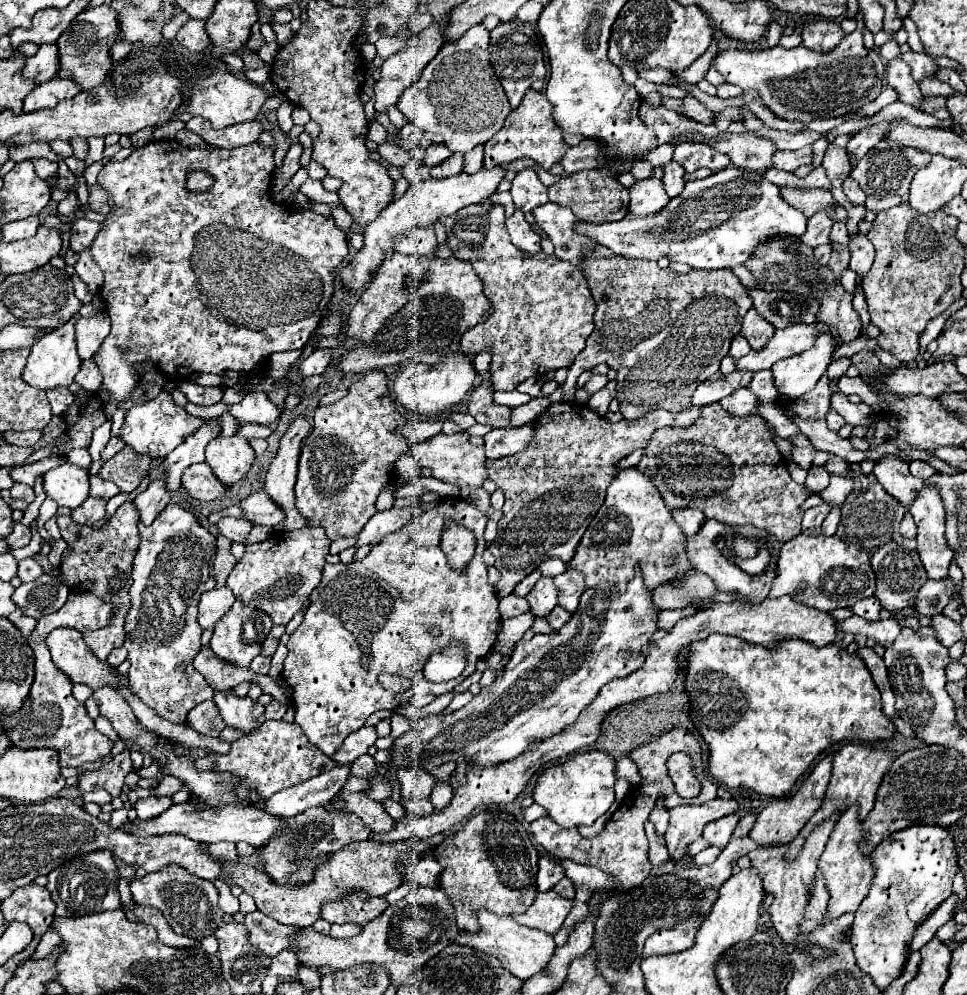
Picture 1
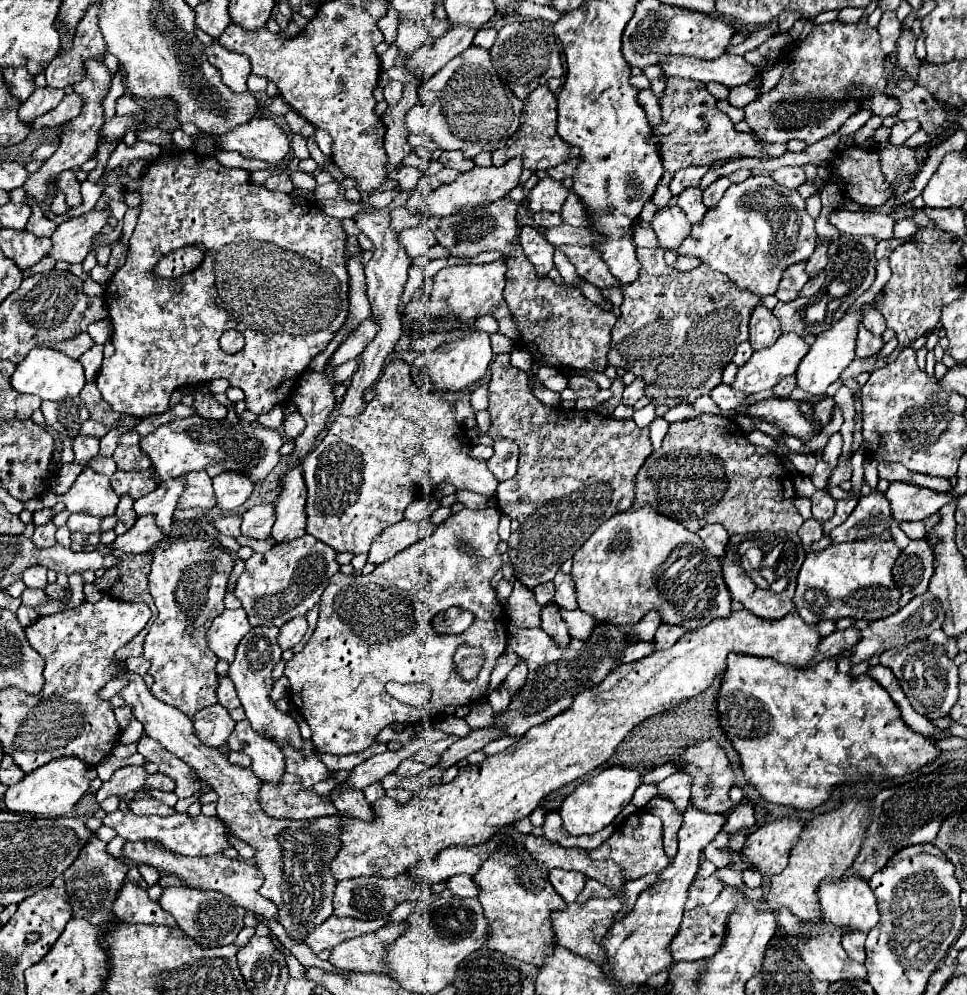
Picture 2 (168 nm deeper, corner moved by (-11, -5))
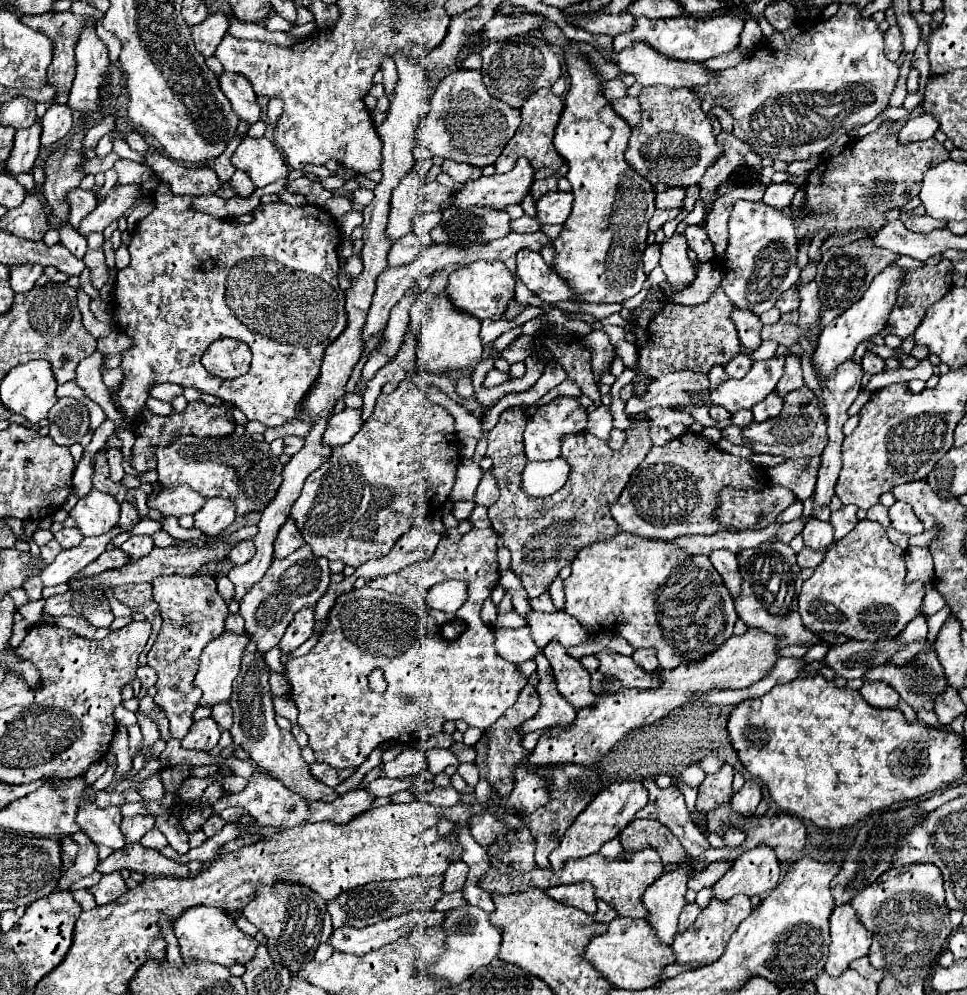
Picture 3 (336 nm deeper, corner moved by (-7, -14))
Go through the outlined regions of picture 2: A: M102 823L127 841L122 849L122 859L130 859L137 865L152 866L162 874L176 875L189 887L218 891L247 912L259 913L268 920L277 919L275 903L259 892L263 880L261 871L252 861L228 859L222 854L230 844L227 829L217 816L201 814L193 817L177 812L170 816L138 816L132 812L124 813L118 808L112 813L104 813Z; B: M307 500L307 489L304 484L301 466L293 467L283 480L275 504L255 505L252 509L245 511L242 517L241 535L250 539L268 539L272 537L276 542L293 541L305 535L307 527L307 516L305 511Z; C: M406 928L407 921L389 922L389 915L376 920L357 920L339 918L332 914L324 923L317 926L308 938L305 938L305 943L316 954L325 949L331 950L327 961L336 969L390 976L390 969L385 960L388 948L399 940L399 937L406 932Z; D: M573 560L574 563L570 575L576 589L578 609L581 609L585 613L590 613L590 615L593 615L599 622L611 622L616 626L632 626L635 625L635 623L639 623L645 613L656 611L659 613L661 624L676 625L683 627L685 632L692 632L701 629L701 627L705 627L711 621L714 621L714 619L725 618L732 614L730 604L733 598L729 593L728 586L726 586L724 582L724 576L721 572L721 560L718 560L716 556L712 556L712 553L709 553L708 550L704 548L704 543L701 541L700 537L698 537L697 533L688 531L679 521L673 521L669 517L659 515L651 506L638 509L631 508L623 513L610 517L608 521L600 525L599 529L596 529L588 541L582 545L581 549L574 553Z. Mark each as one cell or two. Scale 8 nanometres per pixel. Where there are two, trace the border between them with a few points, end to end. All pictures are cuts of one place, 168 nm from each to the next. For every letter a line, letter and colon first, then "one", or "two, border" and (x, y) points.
A: two, border (127, 842), (146, 839), (155, 840), (169, 850), (190, 856), (221, 852)
B: two, border (275, 504), (275, 520), (271, 526), (271, 536)
C: two, border (388, 923), (371, 932), (344, 940), (331, 950)
D: one

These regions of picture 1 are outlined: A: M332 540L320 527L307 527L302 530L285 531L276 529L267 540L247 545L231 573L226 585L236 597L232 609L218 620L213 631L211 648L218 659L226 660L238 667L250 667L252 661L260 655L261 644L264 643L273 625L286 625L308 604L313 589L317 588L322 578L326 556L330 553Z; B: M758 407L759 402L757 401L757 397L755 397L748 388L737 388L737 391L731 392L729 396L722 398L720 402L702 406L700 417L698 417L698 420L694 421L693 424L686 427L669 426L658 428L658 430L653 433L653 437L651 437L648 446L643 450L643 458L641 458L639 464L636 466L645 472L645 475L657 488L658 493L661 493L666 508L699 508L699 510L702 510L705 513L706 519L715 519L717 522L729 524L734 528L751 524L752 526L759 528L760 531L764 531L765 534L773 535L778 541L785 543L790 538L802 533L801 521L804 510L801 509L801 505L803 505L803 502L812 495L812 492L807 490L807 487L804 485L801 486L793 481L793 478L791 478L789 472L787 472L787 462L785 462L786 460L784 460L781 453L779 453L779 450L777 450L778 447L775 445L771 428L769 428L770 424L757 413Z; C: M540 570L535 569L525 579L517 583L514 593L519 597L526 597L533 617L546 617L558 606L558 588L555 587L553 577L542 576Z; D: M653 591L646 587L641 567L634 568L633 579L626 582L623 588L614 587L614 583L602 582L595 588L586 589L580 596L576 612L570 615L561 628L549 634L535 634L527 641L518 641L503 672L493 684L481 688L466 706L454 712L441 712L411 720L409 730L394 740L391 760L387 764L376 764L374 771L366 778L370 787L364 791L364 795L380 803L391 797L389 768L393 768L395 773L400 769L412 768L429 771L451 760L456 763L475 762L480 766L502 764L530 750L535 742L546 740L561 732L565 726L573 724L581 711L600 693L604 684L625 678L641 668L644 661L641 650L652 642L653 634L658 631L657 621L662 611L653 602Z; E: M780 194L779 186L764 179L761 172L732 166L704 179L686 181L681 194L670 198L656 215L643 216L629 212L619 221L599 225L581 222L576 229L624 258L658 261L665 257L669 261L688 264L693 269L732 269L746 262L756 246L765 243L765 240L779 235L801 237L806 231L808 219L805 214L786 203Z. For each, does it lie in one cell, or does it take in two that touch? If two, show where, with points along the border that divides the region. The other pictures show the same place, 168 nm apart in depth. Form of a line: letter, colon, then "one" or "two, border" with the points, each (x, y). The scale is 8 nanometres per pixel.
A: two, border (236, 599), (239, 598), (244, 603), (261, 609), (274, 624)
B: two, border (720, 402), (726, 411), (735, 415), (758, 413)
C: two, border (541, 575), (526, 594), (526, 597)
D: one
E: one

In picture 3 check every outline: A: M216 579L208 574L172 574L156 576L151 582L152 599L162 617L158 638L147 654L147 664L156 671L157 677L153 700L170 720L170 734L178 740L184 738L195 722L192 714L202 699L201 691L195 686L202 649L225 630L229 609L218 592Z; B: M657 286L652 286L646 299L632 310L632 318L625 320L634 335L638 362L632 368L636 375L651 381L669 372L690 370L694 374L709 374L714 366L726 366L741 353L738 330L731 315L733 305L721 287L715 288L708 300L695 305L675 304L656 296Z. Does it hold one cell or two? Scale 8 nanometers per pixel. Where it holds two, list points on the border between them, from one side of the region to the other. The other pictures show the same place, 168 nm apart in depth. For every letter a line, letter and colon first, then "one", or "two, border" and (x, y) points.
A: one
B: one

